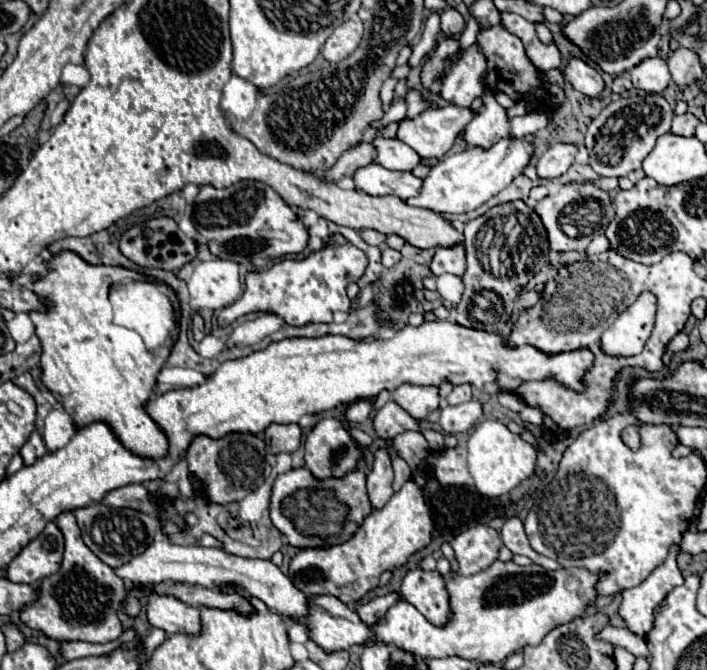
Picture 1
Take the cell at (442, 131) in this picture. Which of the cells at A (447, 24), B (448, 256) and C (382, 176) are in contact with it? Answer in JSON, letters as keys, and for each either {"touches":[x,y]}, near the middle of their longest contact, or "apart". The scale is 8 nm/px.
{"A":"apart","B":"apart","C":"apart"}

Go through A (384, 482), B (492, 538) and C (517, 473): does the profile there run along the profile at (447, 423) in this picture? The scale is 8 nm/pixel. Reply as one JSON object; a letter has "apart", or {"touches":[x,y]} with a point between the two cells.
{"A":"apart","B":"apart","C":{"touches":[473,426]}}

